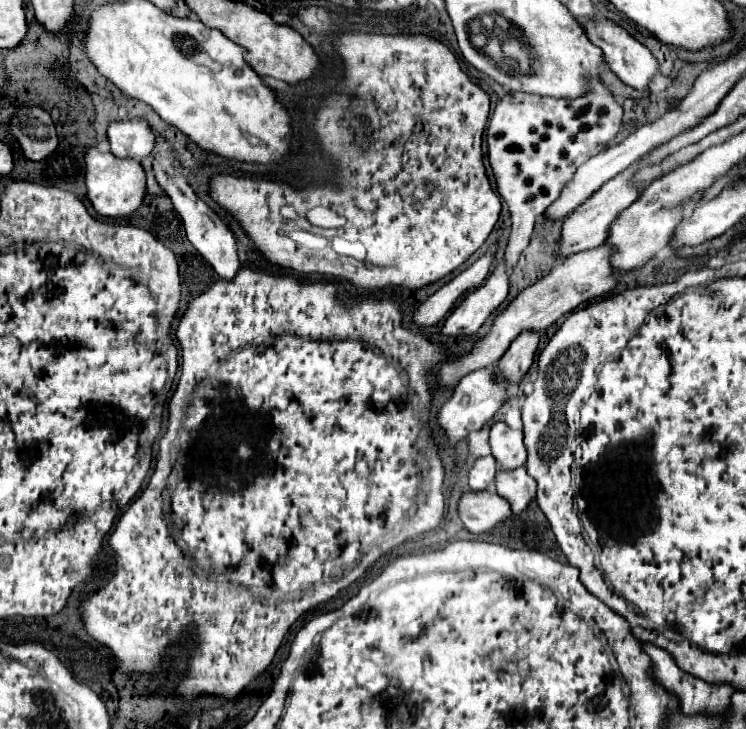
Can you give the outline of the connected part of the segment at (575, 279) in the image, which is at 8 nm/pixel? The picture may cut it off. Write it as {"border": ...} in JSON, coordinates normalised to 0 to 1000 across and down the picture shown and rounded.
{"border":[[[807,335],[802,340],[767,348],[753,362],[745,362],[735,379],[729,379],[718,390],[700,398],[694,403],[694,409],[686,412],[686,417],[662,439],[657,455],[638,469],[638,475],[633,477],[630,486],[625,486],[622,491],[617,491],[611,497],[592,499],[590,529],[611,529],[611,524],[619,516],[625,516],[627,510],[651,505],[651,502],[660,502],[662,497],[668,497],[673,491],[673,486],[678,483],[678,477],[686,472],[686,466],[700,453],[705,453],[705,450],[732,453],[753,431],[761,431],[761,428],[772,425],[777,417],[794,414],[799,409],[807,409],[807,406],[823,401],[826,392],[831,390],[831,381],[836,379],[836,373],[831,373],[820,365],[820,348],[823,348],[823,340],[818,335]]]}

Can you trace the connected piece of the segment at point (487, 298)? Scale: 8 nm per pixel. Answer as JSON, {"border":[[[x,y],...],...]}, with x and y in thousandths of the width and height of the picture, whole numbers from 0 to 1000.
{"border":[[[670,359],[662,368],[662,373],[649,384],[649,390],[627,401],[614,417],[614,422],[601,433],[592,450],[595,461],[611,464],[638,458],[646,450],[646,444],[681,409],[681,401],[684,401],[684,376],[678,359]]]}

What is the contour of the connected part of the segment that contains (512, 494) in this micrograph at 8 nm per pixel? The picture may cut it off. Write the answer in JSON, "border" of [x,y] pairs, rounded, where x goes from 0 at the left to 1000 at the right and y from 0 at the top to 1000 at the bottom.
{"border":[[[692,642],[684,647],[668,645],[665,650],[665,672],[673,683],[678,683],[686,694],[689,705],[697,705],[708,697],[708,691],[718,680],[718,661],[708,653],[705,642]]]}

